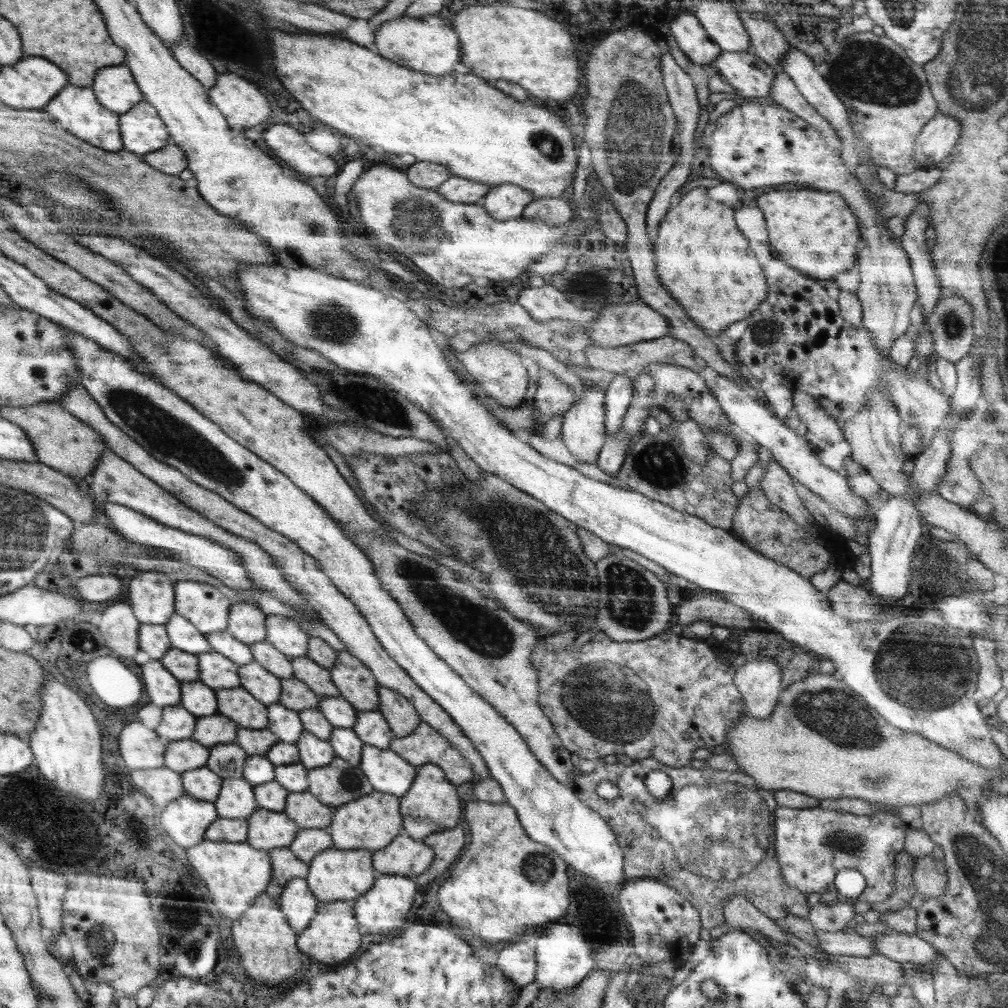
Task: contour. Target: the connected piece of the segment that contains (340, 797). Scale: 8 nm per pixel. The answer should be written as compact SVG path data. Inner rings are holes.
M338 756L329 765L308 769L307 781L308 792L336 808L373 791L361 767Z

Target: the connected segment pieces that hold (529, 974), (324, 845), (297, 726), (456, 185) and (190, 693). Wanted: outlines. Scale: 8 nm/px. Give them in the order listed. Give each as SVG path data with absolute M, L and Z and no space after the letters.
M518 942L499 952L496 966L520 989L535 981L537 960L535 949Z
M300 829L288 848L302 862L310 864L318 853L333 848L333 839L328 830Z
M275 703L268 706L269 725L267 726L279 740L286 743L295 743L304 730L299 714L288 707Z
M450 175L436 190L442 194L446 200L459 203L478 203L489 193L492 185Z
M202 681L181 683L180 694L180 705L198 718L218 714L215 689L206 686Z

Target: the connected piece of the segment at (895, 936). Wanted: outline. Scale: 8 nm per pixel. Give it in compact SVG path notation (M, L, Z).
M890 932L875 940L875 952L899 963L930 964L940 952L918 935Z

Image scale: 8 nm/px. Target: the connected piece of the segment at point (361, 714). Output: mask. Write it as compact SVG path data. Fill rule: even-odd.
M379 710L358 711L352 729L361 737L364 745L372 745L380 749L389 748L395 737Z

